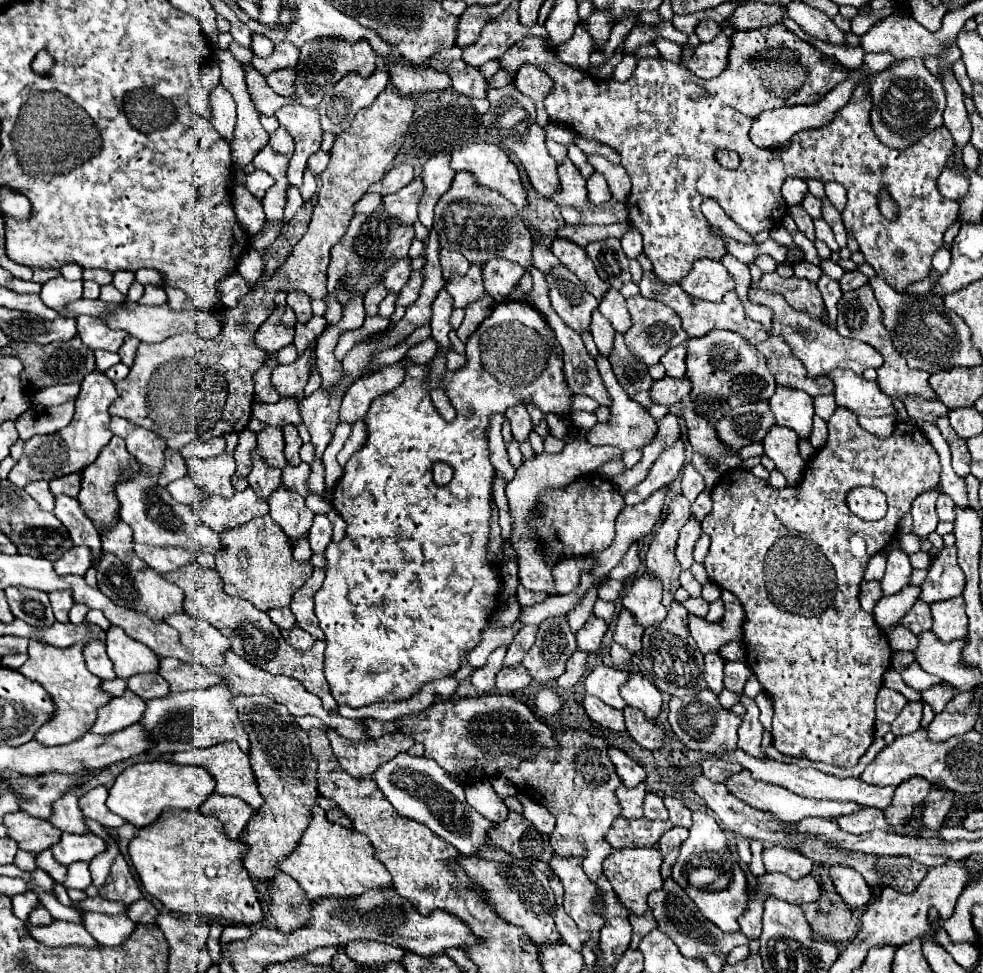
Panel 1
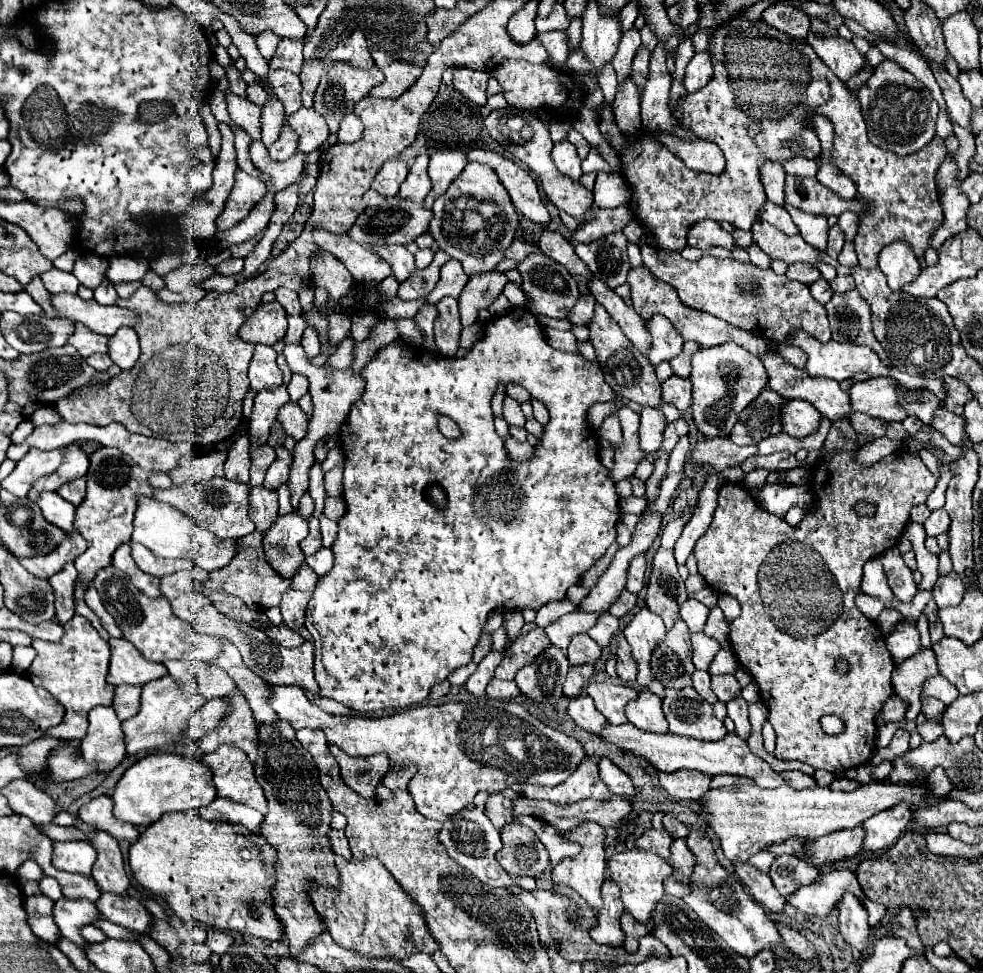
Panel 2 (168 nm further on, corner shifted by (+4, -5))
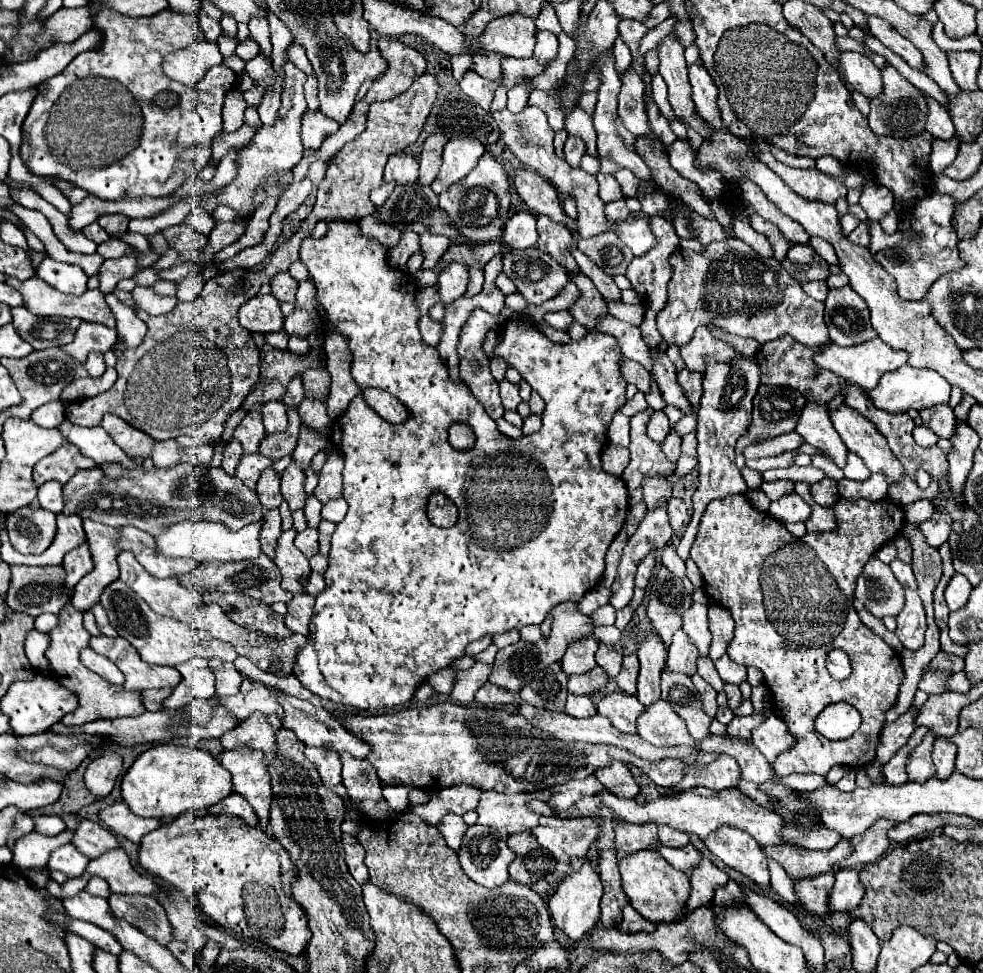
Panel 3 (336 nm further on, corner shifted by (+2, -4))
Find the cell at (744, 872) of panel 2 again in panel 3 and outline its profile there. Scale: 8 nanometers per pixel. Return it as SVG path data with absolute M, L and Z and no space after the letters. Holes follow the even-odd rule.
M718 828L714 836L706 838L706 848L718 856L726 866L750 878L758 888L770 892L770 874L766 854L758 842L738 828Z

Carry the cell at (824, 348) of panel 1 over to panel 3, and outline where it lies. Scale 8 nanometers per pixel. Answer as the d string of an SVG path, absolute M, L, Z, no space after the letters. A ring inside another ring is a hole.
M874 338L874 340L864 342L864 344L848 346L848 348L842 348L842 346L830 342L830 344L822 346L822 350L814 356L814 364L816 364L816 366L820 366L820 368L824 368L824 370L830 370L830 372L834 372L836 376L840 376L840 378L844 378L844 380L848 380L848 382L854 382L854 384L858 384L860 388L868 388L868 390L874 388L874 386L880 382L880 378L882 378L884 372L894 372L894 370L898 370L900 366L906 364L906 360L908 360L906 352L896 352L896 350L892 350L892 348L890 348L888 344L884 344L880 338Z

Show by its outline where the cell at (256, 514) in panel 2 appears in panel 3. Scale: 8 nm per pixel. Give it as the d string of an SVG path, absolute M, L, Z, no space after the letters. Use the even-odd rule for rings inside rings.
M278 508L266 510L262 530L260 530L260 544L262 544L262 552L266 556L274 558L274 544L276 544L280 534L282 534L282 528L280 528L280 512L278 512Z

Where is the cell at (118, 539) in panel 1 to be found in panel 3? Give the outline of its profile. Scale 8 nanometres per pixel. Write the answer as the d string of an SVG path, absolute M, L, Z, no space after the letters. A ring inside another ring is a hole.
M120 552L118 564L122 582L134 588L154 612L184 622L190 610L202 606L202 596L198 592L182 584L178 578L154 578L138 564L132 552Z

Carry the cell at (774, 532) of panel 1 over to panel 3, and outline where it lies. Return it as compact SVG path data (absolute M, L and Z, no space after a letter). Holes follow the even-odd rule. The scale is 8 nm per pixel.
M732 494L722 500L708 504L698 536L690 550L690 558L702 572L706 594L728 608L736 622L734 640L728 646L728 656L744 666L756 666L764 672L764 682L770 694L776 698L776 712L786 722L790 734L796 738L794 748L780 754L774 762L774 770L780 776L792 772L812 772L828 774L834 764L858 768L874 762L880 730L884 726L884 712L894 706L898 698L898 688L904 680L904 670L898 658L898 652L892 650L878 634L862 624L858 612L854 610L854 588L856 578L860 576L864 564L870 556L888 544L904 528L904 512L898 504L890 500L866 500L866 498L844 498L840 496L838 504L832 506L836 514L836 530L804 534L802 540L796 540L780 522L770 518L768 512L756 510L744 494ZM832 648L842 648L852 660L852 676L848 680L834 680L824 660ZM832 702L852 704L860 716L862 726L858 732L846 740L828 740L816 732L816 716Z

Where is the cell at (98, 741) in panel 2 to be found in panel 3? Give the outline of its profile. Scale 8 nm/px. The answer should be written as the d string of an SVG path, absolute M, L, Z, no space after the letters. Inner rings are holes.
M104 748L88 764L86 774L84 774L84 782L92 794L102 798L102 796L110 794L120 772L122 772L122 756L112 748Z

